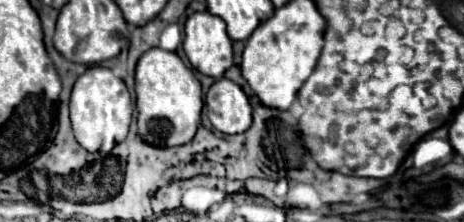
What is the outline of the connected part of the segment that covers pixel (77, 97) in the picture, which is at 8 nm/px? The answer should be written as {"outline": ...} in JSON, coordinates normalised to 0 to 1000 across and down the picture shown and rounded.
{"outline":[[[200,293],[162,365],[153,419],[153,554],[162,626],[188,680],[235,689],[252,644],[261,644],[274,617],[282,509],[287,509],[282,428],[269,374],[256,347],[248,347],[239,311]]]}

